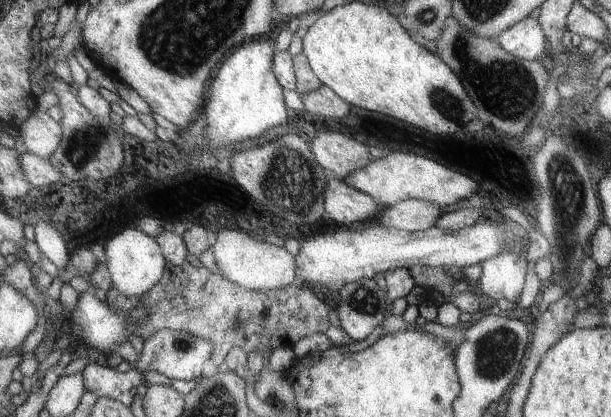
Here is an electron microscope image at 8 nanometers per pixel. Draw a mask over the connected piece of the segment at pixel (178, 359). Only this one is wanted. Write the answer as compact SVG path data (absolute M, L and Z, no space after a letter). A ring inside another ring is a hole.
M160 330L156 332L156 336L150 336L144 340L144 350L138 356L136 368L138 370L156 370L164 376L168 376L170 380L200 380L202 378L202 370L208 358L212 358L212 354L216 352L216 344L212 344L212 340L208 338L200 338L196 334L190 332L178 332L178 330Z

